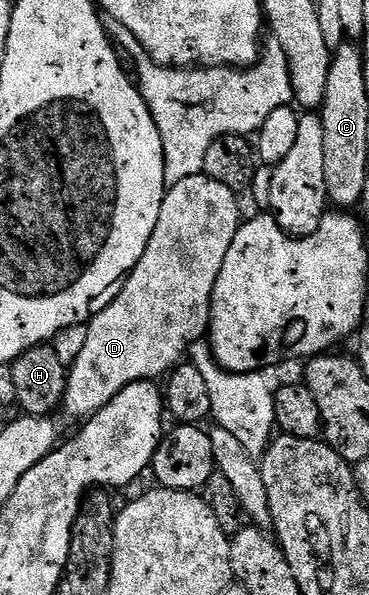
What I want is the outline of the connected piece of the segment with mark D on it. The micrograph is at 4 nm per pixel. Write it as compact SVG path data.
M195 174L186 180L182 180L178 184L168 186L164 203L162 204L162 212L158 212L158 224L154 224L154 236L150 236L150 244L146 244L146 252L142 252L142 260L138 260L138 264L131 270L124 279L116 298L104 310L99 311L87 323L89 328L89 336L86 337L86 344L83 345L82 352L79 353L75 363L68 370L68 387L64 393L62 403L63 413L68 413L72 418L80 418L79 420L87 420L92 415L98 413L106 404L110 404L110 400L114 400L114 396L118 396L118 392L122 392L122 388L126 388L135 382L146 382L149 380L159 379L161 376L167 375L181 361L180 358L189 353L193 349L194 344L201 337L202 339L208 332L208 320L212 311L212 293L214 292L214 284L218 280L218 272L222 272L222 260L226 260L226 252L230 252L230 244L234 244L234 236L238 232L242 215L240 215L240 202L237 191L226 188L226 184L218 184L218 180L210 180L202 174Z

